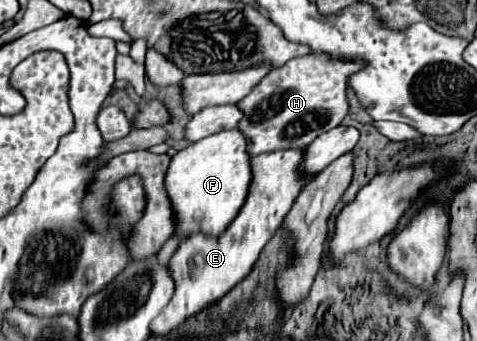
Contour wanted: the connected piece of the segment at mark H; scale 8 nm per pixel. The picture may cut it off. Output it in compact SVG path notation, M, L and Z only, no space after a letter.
M311 52L273 68L249 96L237 103L243 112L239 130L247 138L249 154L285 148L307 148L319 134L335 128L349 112L349 76L363 70L363 60L333 60L329 54Z

